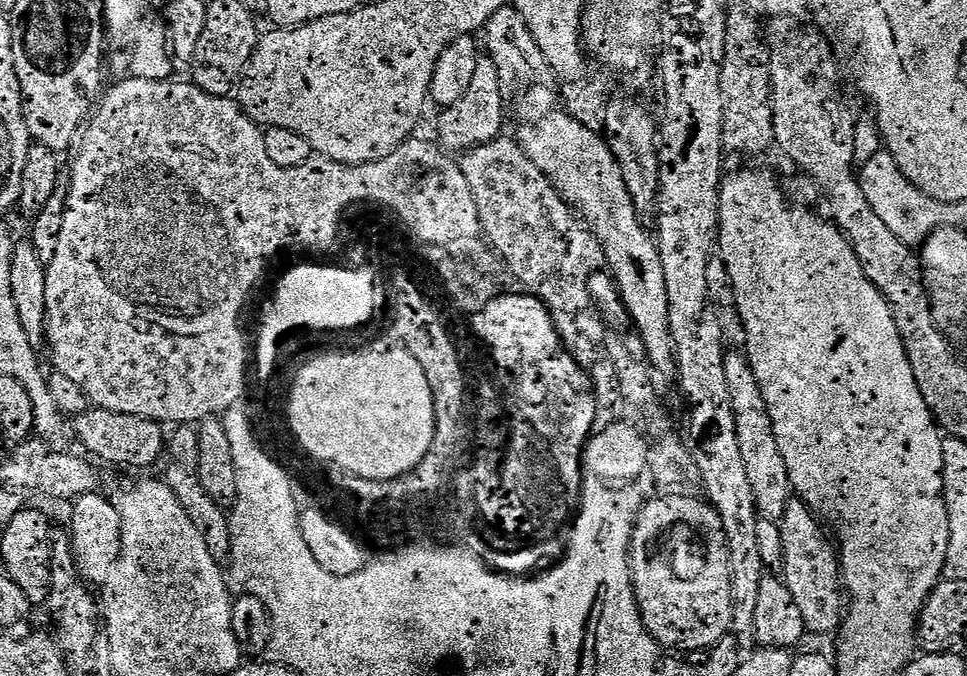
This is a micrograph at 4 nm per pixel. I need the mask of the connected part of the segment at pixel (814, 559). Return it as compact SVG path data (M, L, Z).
M799 498L789 500L778 523L782 530L782 554L784 555L782 579L790 594L794 594L794 603L798 605L798 610L802 614L805 629L809 633L835 633L842 619L842 600L840 604L842 594L839 589L834 590L834 584L839 585L842 577L840 558L829 533Z

